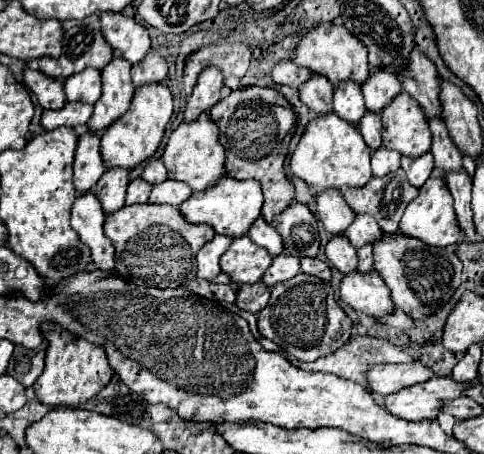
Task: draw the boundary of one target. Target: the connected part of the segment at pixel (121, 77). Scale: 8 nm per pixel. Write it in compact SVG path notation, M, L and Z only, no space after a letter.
M115 52L111 64L107 64L107 68L101 70L103 94L95 102L95 112L87 122L87 128L91 132L105 130L113 120L117 120L127 112L135 92L129 72L131 72L131 64L127 64L123 56L119 56L119 52Z

